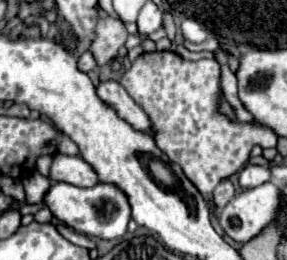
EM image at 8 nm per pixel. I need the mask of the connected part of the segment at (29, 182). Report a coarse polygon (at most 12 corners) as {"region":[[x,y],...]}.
{"region":[[33,171],[22,179],[26,205],[42,205],[51,181]]}

